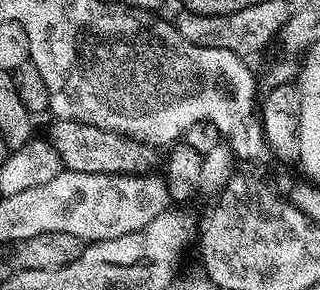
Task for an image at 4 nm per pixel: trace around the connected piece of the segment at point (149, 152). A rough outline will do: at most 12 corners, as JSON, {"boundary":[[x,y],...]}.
{"boundary":[[54,117],[47,141],[76,174],[145,174],[158,151]]}

